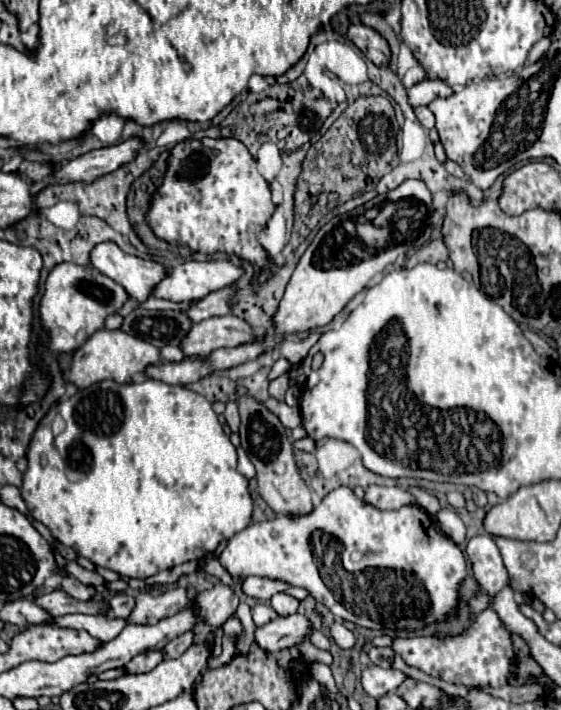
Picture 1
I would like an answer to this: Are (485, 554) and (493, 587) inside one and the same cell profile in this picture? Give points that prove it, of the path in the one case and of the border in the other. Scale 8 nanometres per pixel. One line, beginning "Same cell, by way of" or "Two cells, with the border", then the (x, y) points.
Same cell, by way of (481, 572)

